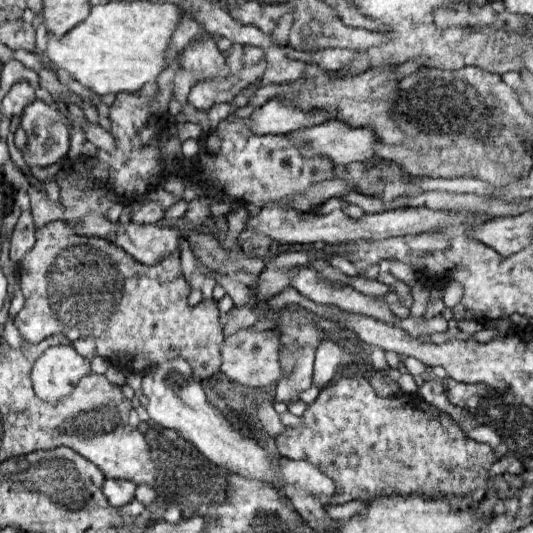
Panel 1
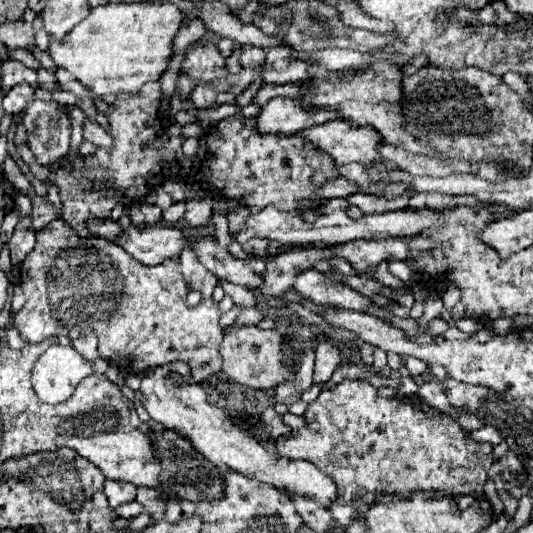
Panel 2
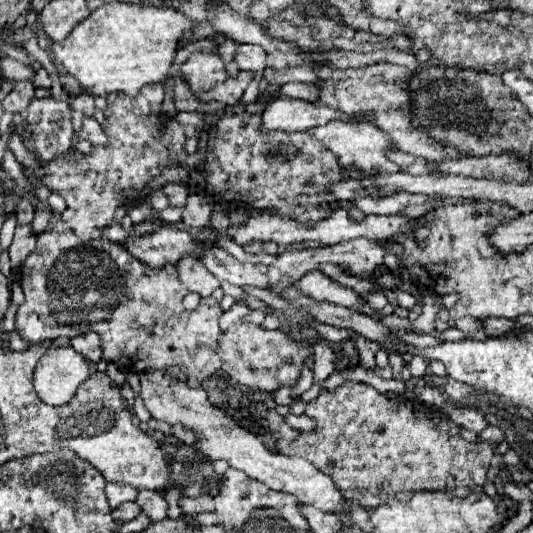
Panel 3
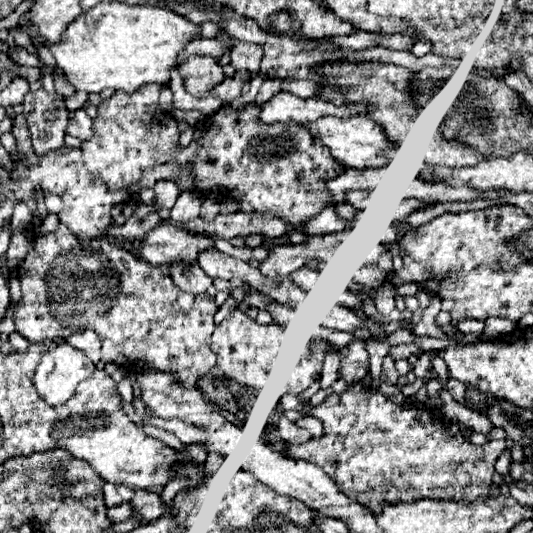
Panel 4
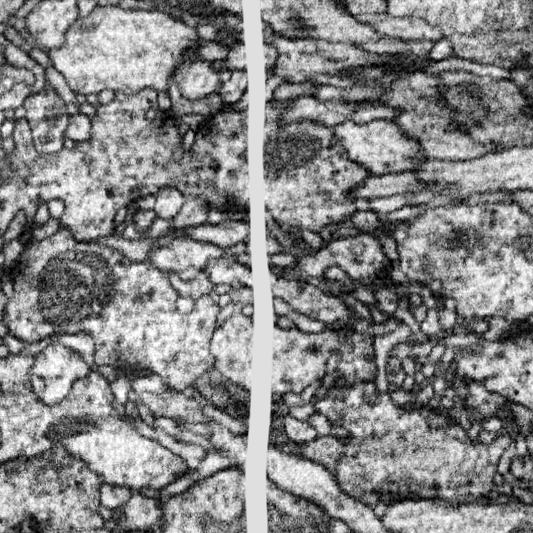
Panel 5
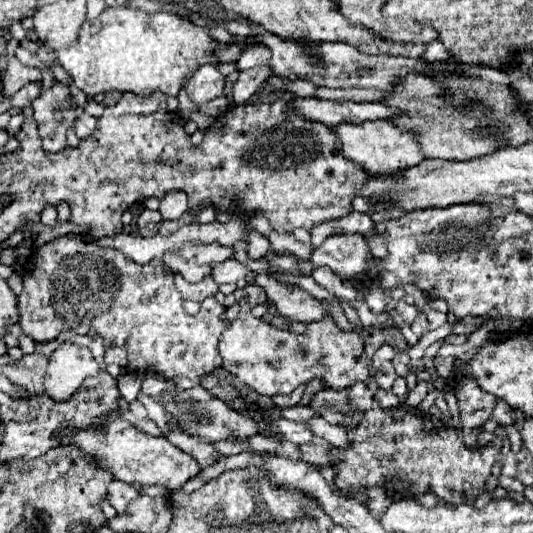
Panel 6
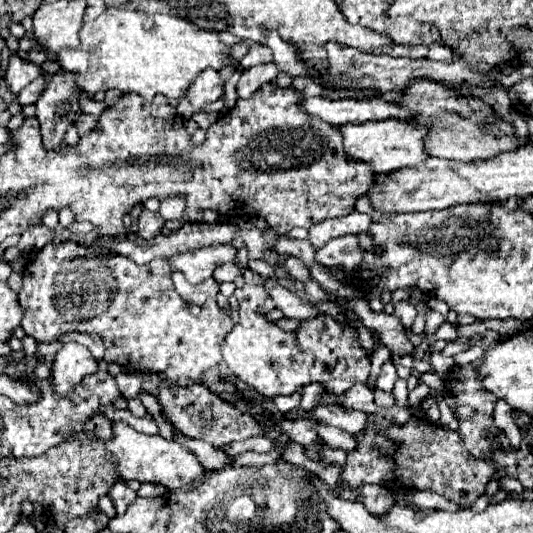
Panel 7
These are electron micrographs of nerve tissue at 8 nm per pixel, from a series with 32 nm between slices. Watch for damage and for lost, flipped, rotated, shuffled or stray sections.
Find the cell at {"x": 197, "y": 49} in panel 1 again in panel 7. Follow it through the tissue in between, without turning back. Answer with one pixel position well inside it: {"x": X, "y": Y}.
{"x": 207, "y": 89}

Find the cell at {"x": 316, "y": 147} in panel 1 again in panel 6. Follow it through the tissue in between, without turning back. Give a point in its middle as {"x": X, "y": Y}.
{"x": 384, "y": 149}

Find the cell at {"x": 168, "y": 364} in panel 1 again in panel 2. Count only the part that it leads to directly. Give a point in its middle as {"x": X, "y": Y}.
{"x": 170, "y": 399}

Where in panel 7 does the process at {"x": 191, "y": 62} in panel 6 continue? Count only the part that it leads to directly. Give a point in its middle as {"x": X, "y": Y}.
{"x": 155, "y": 54}

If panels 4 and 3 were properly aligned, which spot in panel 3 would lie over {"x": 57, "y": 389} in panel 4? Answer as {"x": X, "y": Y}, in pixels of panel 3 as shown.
{"x": 59, "y": 390}

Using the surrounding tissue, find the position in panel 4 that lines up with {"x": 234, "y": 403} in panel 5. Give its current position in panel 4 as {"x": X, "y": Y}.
{"x": 237, "y": 400}

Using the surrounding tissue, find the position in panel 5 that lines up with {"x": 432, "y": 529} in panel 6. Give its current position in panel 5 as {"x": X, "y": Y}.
{"x": 438, "y": 529}

